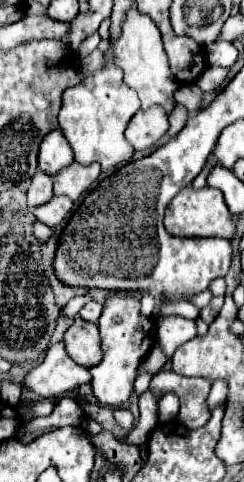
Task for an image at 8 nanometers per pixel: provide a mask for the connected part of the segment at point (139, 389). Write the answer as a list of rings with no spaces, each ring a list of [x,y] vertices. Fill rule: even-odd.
[[[141,371],[141,373],[137,375],[137,379],[135,379],[135,393],[137,393],[137,395],[141,395],[141,393],[145,393],[145,391],[149,389],[151,377],[153,377],[153,373],[149,373],[149,371]]]

